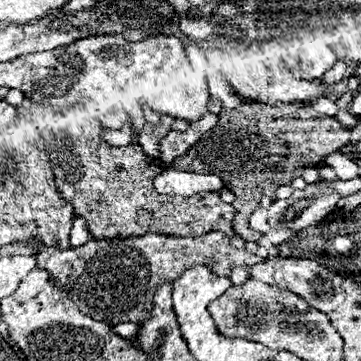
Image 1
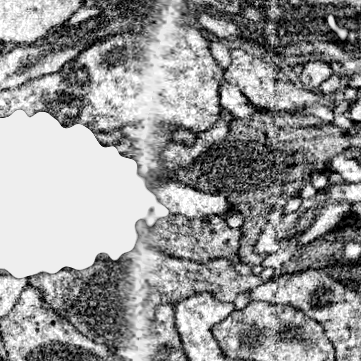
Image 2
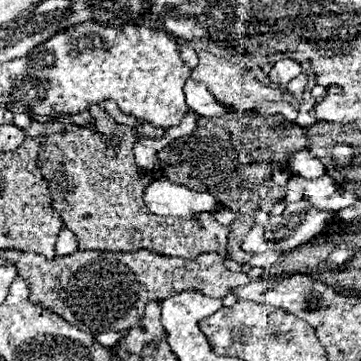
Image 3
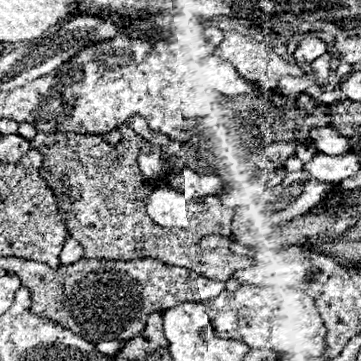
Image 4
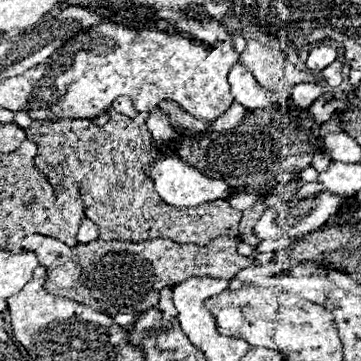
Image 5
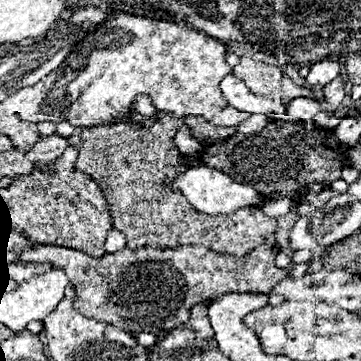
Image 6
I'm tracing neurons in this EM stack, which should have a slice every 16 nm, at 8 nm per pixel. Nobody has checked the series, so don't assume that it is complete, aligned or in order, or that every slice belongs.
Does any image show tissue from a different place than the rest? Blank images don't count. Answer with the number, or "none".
none

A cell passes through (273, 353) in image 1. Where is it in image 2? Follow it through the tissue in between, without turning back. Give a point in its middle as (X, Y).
(196, 318)

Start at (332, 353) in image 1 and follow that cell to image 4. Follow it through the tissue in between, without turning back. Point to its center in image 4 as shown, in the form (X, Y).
(267, 318)

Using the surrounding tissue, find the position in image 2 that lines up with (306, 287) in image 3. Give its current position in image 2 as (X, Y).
(317, 284)

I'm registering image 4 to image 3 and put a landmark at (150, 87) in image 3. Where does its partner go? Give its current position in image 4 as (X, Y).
(183, 76)

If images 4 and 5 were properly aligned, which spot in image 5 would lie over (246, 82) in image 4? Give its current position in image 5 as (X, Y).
(264, 93)

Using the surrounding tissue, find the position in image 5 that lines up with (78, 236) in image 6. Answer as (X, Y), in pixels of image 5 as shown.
(52, 223)

